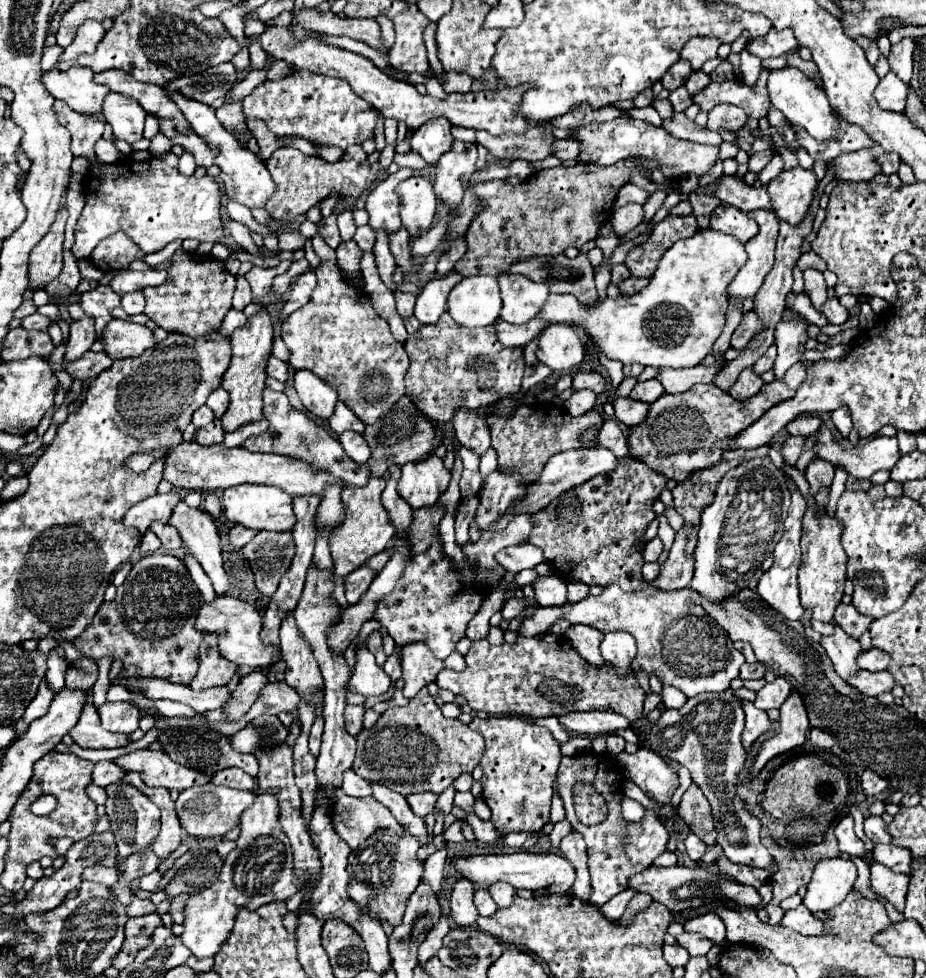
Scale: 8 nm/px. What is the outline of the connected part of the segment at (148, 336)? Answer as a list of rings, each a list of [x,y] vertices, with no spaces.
[[[113,319],[105,327],[101,341],[105,343],[107,355],[111,355],[113,359],[139,357],[143,351],[155,345],[155,337],[149,327],[121,319]]]

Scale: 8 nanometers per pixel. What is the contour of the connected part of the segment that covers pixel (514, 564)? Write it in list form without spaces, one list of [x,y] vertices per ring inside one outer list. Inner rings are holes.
[[[531,543],[507,547],[507,549],[499,551],[499,555],[497,555],[497,563],[505,571],[511,571],[511,573],[519,573],[523,569],[533,569],[543,561],[545,561],[543,551]]]

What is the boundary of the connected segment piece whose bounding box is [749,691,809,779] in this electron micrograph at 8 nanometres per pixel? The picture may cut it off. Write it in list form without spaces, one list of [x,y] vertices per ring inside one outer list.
[[[793,691],[787,697],[787,701],[781,705],[781,717],[779,717],[779,725],[777,725],[775,733],[761,743],[761,749],[759,749],[759,753],[753,759],[753,767],[749,771],[749,779],[755,779],[761,773],[761,769],[773,757],[803,745],[805,737],[807,737],[807,731],[809,731],[807,711],[803,707],[803,701],[801,701],[799,693]]]

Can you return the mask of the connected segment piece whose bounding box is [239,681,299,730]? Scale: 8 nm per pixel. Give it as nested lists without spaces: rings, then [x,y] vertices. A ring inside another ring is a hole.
[[[269,681],[267,687],[263,687],[263,691],[259,691],[259,699],[239,721],[240,730],[263,713],[277,715],[281,711],[291,711],[297,717],[297,705],[299,705],[299,695],[293,687],[289,687],[285,681]]]

